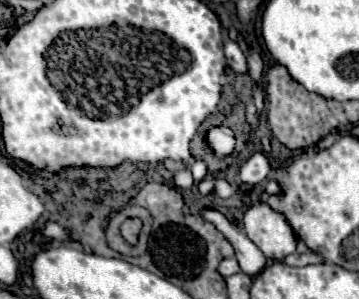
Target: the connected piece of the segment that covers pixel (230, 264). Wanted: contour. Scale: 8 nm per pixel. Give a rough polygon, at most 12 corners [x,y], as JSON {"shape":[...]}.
{"shape":[[224,258],[218,272],[226,278],[240,272],[236,258]]}

